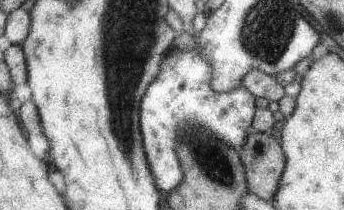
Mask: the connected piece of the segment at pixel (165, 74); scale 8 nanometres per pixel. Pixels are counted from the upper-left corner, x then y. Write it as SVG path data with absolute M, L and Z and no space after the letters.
M192 48L188 51L170 49L161 63L157 80L147 89L141 103L141 128L146 153L161 192L174 192L185 178L179 155L182 135L202 128L230 147L243 146L250 136L257 108L255 95L244 86L231 92L216 93L211 88L212 66Z

